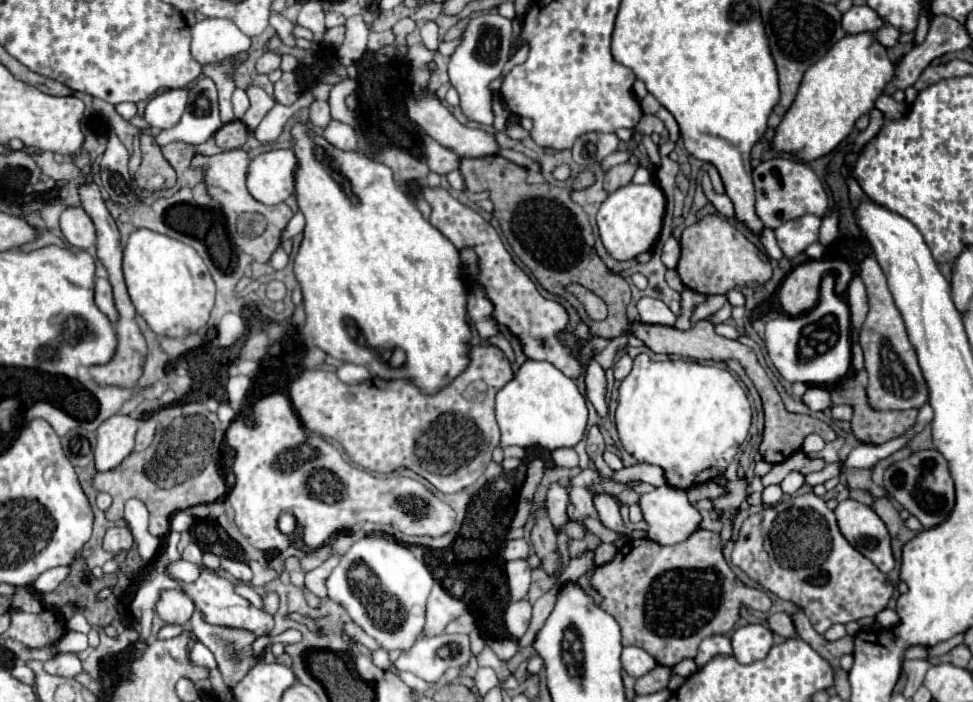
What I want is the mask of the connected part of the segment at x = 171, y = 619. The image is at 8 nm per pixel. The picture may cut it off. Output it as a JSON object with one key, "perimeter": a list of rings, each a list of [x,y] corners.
{"perimeter":[[[167,590],[161,594],[155,604],[157,616],[161,616],[167,624],[187,624],[195,606],[191,598],[179,590]]]}

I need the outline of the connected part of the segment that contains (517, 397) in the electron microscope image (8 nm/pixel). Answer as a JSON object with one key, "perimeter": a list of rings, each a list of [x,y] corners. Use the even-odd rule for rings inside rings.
{"perimeter":[[[527,360],[515,378],[497,392],[497,422],[501,428],[501,448],[507,446],[543,446],[553,450],[573,448],[587,428],[587,400],[567,378],[549,362]],[[579,420],[579,422],[577,422]]]}

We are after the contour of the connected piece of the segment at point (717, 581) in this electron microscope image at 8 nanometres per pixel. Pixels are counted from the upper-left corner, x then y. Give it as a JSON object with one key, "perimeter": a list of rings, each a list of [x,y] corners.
{"perimeter":[[[703,528],[691,534],[691,538],[685,542],[673,546],[659,546],[649,540],[629,542],[609,564],[595,568],[589,580],[591,586],[603,596],[603,602],[599,606],[621,626],[623,646],[639,646],[647,650],[659,666],[675,666],[685,658],[695,658],[697,646],[703,638],[731,632],[739,620],[741,602],[747,602],[747,606],[755,610],[771,608],[771,600],[765,592],[747,588],[727,566],[721,552],[719,534]]]}

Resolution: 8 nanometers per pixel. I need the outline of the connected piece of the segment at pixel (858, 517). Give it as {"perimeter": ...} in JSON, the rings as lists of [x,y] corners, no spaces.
{"perimeter":[[[847,498],[839,502],[835,516],[849,544],[855,546],[865,558],[869,558],[881,572],[887,574],[895,568],[891,536],[883,520],[873,512],[871,506]]]}

